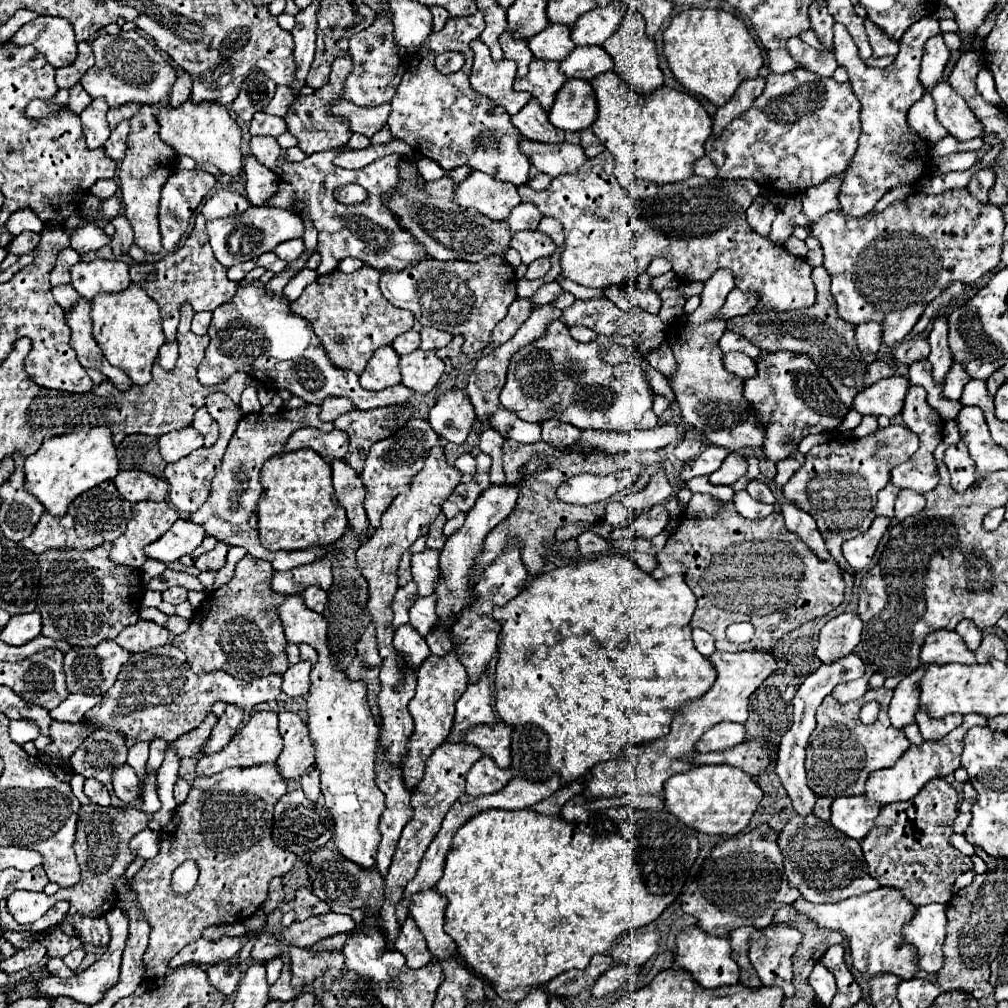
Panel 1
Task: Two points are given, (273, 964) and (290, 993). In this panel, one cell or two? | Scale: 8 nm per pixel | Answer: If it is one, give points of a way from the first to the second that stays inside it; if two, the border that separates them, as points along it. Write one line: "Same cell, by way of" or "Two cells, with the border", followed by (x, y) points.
Two cells, with the border (271, 986), (278, 980), (278, 977), (280, 977), (280, 975), (282, 974), (282, 969), (285, 965)

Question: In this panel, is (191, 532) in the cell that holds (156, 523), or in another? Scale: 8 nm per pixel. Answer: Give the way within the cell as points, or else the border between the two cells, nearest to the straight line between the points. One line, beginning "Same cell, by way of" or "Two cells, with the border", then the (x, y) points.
Two cells, with the border (149, 558), (144, 553), (144, 549), (150, 543), (160, 539), (182, 517)

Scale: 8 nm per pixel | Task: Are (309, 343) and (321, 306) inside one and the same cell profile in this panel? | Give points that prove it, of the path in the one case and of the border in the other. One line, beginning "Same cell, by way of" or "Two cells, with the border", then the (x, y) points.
Two cells, with the border (292, 303), (290, 309), (297, 316), (303, 317), (311, 323), (311, 328), (322, 342), (332, 365), (344, 371), (353, 371), (359, 376)

